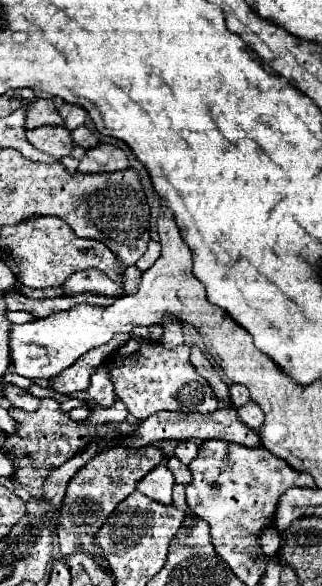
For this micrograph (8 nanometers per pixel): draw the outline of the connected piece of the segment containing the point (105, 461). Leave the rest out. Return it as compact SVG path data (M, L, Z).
M153 444L137 448L137 450L125 448L125 446L115 446L109 450L97 452L95 458L91 458L91 462L87 462L87 466L83 466L75 474L75 478L71 478L65 500L59 508L61 518L59 518L59 526L57 526L57 536L59 536L61 554L67 556L67 554L73 554L77 548L81 548L81 550L93 554L95 562L99 566L109 570L105 558L101 556L99 548L93 546L91 538L103 526L103 522L107 520L111 510L115 510L115 506L135 490L135 484L145 474L149 474L155 466L159 466L163 460L165 460L163 450Z

